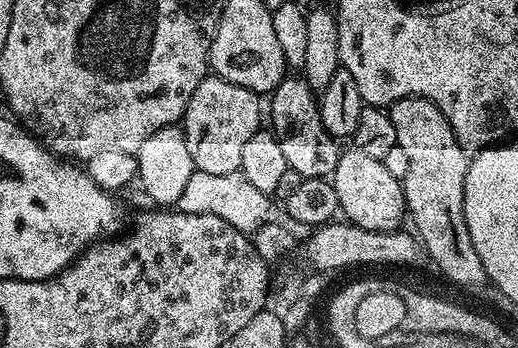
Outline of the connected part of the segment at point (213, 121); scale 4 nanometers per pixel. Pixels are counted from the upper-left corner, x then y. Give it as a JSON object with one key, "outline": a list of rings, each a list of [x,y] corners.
{"outline":[[[206,77],[195,89],[195,93],[191,93],[191,101],[185,110],[183,130],[187,149],[191,149],[191,161],[196,170],[203,173],[231,173],[241,170],[243,148],[247,145],[248,139],[262,126],[261,107],[263,111],[263,103],[257,99],[260,99],[258,92],[248,91],[231,81],[216,77]]]}

